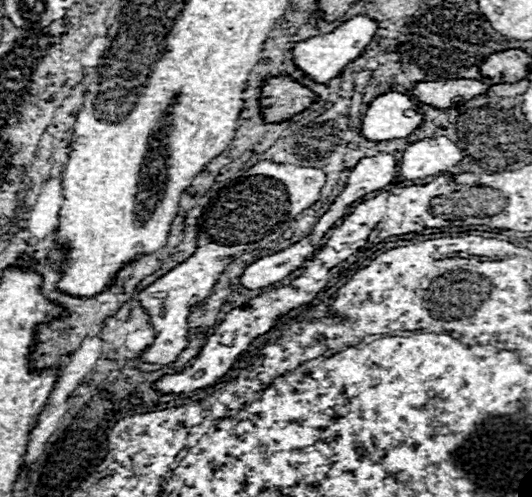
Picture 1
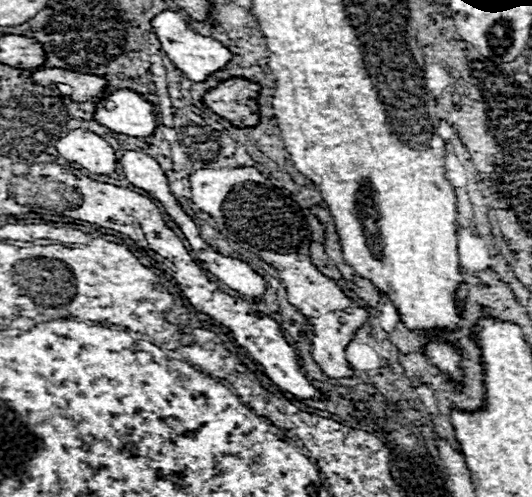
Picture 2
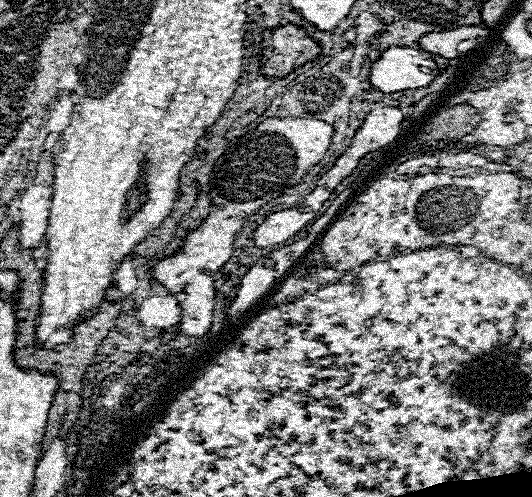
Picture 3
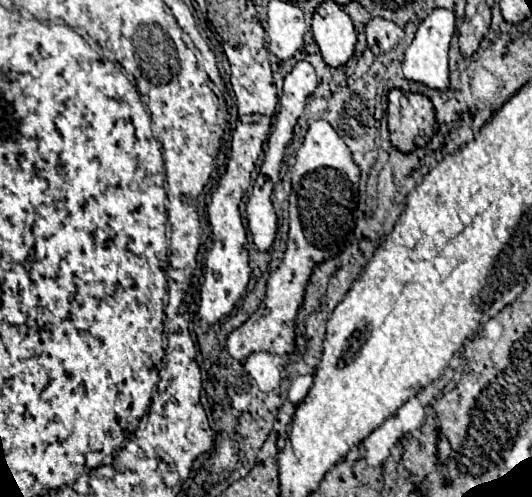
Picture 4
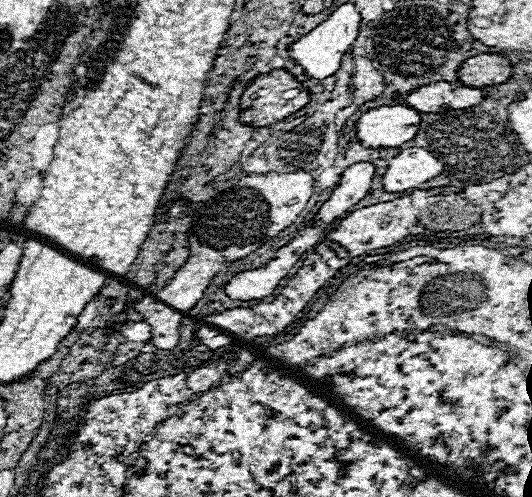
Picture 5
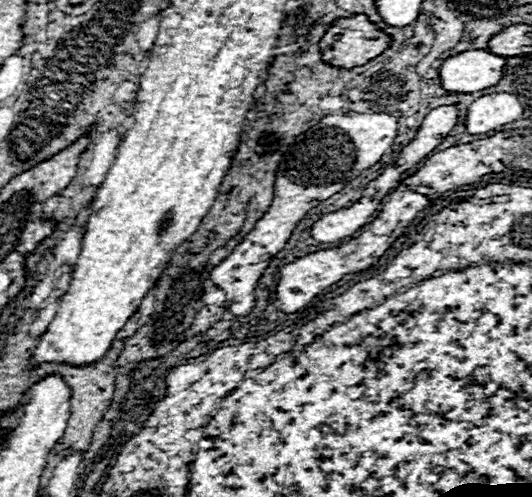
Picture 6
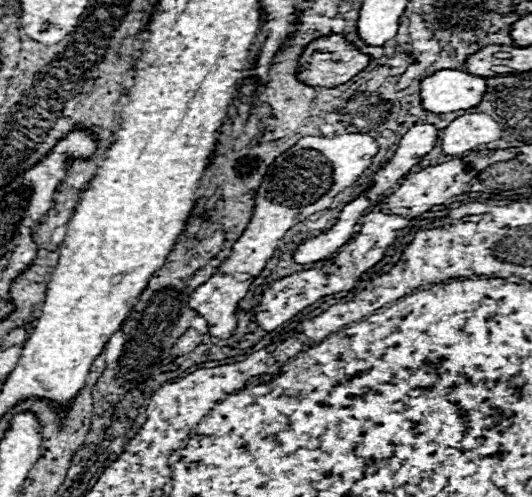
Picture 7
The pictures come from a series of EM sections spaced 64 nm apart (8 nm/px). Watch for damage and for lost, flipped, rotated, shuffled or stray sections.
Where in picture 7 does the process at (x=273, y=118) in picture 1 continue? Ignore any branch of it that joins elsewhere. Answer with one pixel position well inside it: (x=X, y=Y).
(x=346, y=61)

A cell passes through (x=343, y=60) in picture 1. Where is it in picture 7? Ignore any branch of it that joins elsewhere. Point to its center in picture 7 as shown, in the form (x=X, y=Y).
(x=379, y=18)

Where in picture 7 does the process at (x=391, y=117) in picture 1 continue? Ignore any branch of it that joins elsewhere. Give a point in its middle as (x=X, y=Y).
(x=449, y=91)

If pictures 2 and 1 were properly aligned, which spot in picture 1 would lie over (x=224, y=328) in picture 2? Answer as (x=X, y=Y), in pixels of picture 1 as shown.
(x=282, y=323)

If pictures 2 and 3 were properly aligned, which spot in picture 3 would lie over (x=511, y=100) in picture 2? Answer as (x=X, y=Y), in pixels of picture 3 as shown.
(x=1, y=44)

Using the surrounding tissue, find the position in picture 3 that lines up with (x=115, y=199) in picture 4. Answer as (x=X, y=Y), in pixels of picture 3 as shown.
(x=360, y=324)

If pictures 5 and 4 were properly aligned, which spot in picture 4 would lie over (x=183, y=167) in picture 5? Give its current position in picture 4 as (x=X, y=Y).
(x=396, y=217)

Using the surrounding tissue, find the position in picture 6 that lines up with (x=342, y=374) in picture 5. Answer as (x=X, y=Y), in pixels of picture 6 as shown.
(x=429, y=305)

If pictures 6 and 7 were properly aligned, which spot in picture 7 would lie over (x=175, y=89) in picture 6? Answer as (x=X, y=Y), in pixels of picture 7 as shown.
(x=147, y=113)

